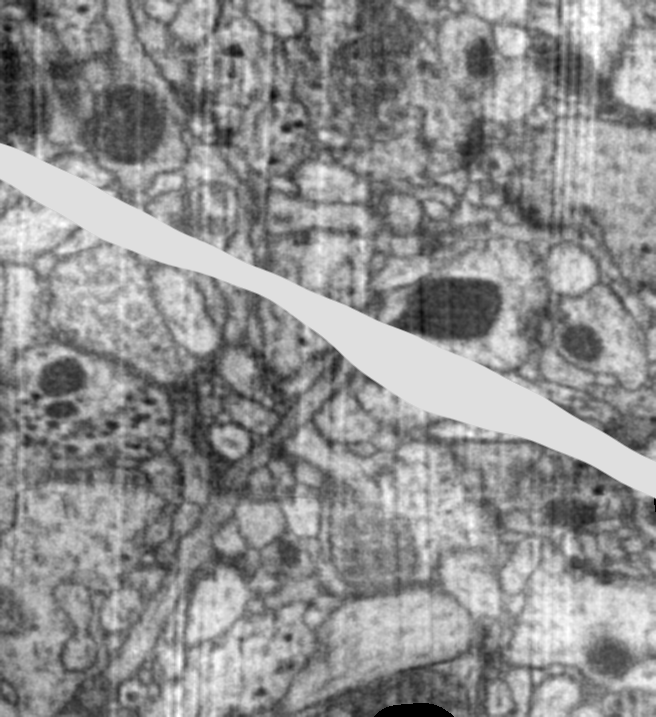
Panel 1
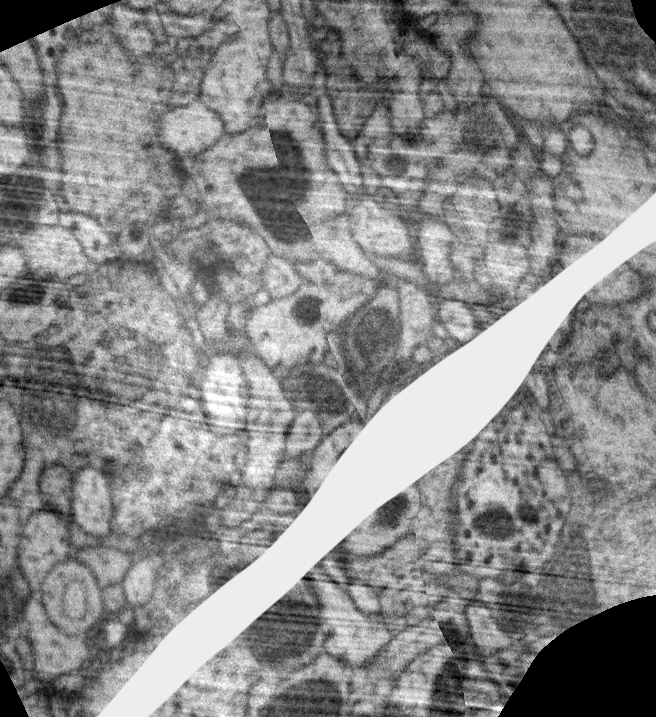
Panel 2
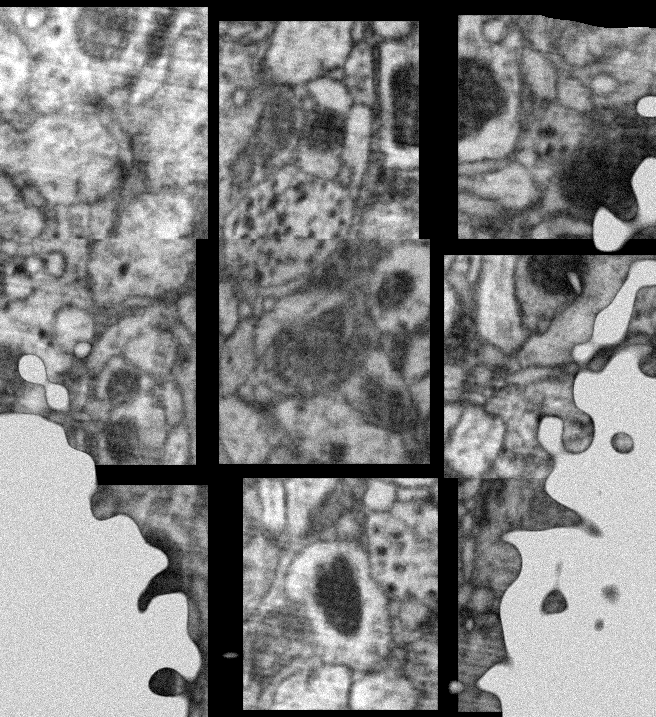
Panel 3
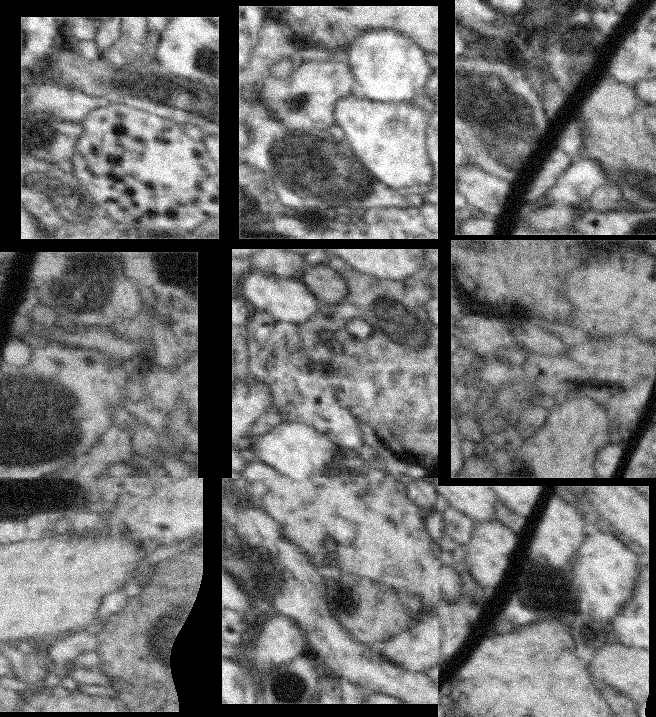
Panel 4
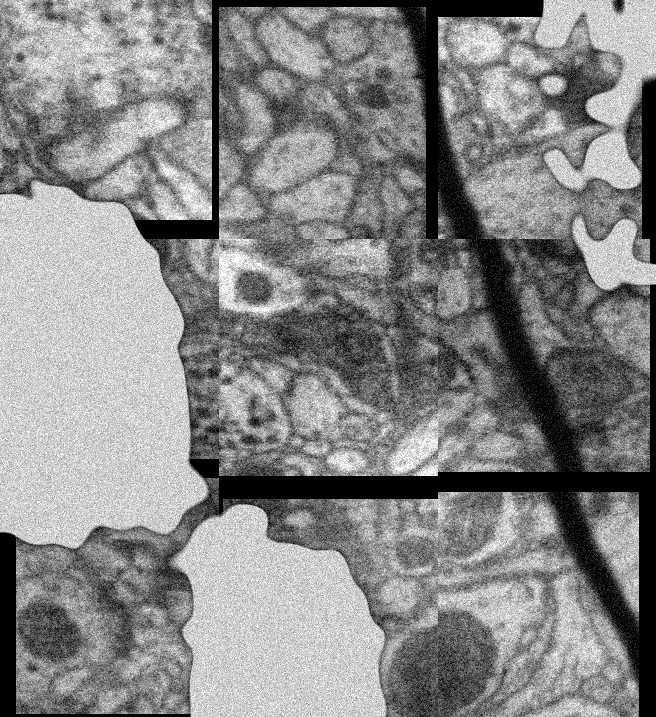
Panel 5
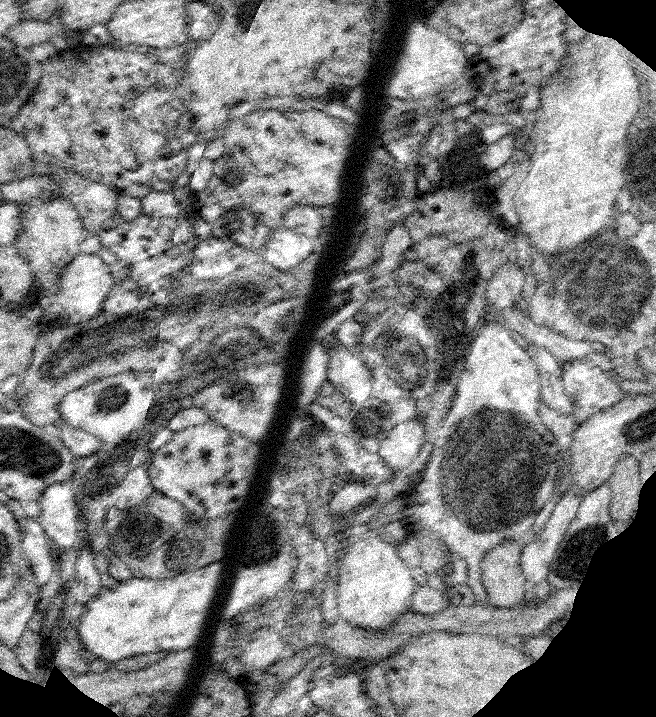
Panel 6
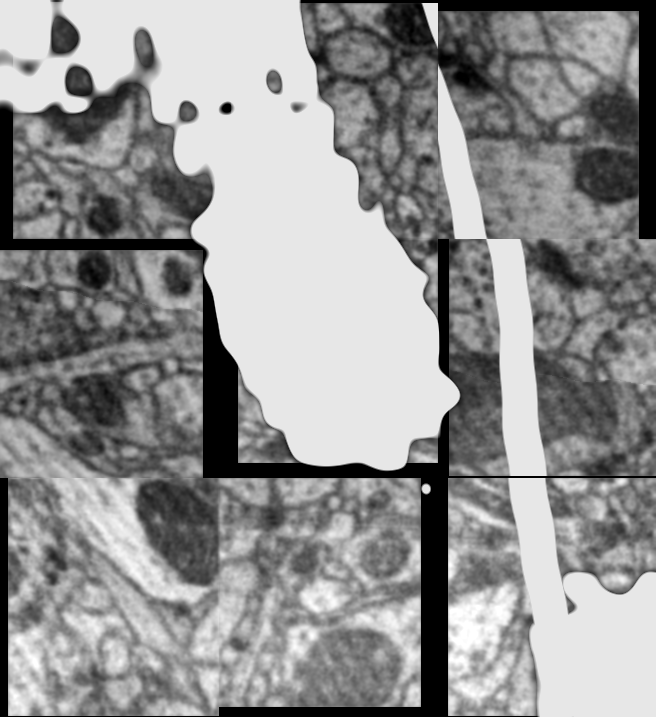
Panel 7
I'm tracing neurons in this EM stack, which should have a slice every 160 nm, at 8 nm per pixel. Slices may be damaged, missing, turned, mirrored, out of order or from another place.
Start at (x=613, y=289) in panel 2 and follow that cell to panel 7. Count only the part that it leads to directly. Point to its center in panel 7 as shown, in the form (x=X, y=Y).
(x=321, y=596)

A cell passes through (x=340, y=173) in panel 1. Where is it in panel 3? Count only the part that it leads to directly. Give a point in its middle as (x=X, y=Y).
(x=472, y=448)

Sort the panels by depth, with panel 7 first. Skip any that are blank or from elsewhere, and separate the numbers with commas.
7, 6, 5, 4, 3, 2, 1

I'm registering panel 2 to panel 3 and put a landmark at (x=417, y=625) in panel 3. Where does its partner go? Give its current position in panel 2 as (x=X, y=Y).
(x=182, y=206)

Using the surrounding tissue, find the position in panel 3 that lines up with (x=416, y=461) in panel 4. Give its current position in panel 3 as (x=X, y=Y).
(x=500, y=500)

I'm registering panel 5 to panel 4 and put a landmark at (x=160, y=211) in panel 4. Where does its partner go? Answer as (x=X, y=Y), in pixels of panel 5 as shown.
(x=234, y=456)

